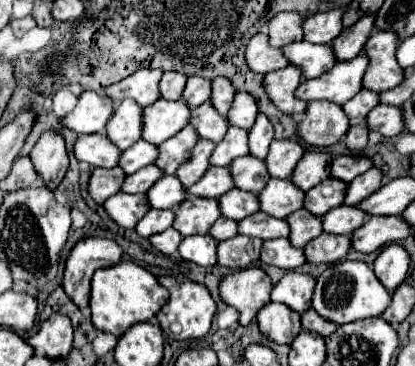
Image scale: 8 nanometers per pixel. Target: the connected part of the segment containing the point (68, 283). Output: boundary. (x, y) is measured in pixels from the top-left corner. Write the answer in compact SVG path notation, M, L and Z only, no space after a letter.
M104 237L80 239L72 247L72 251L66 259L66 267L64 267L62 287L64 287L66 295L76 305L86 307L94 271L100 267L116 265L120 261L120 257L122 257L122 249L112 239L104 239Z

